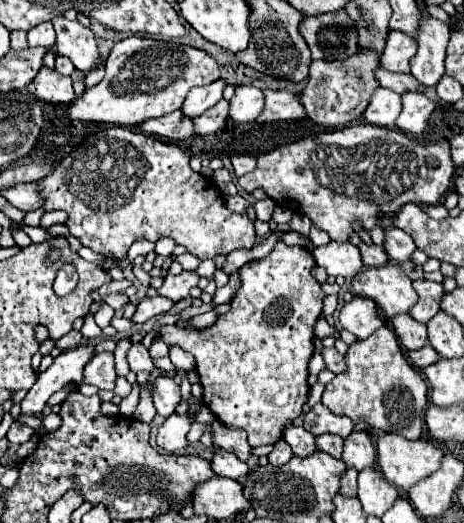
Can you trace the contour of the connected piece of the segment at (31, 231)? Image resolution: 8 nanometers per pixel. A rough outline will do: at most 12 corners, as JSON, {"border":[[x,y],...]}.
{"border":[[22,223],[22,230],[30,237],[32,243],[57,237],[45,229],[30,227]]}

